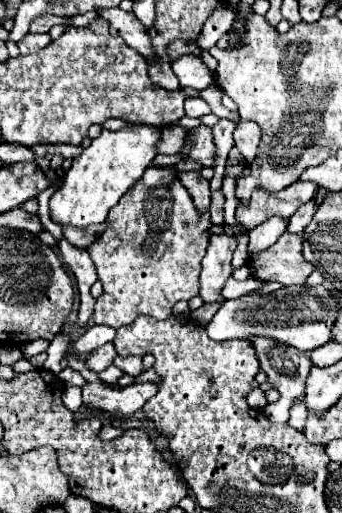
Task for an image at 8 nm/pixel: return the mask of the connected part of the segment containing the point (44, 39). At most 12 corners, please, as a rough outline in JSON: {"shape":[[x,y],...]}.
{"shape":[[29,33],[17,45],[21,55],[37,53],[51,41],[49,33]]}

